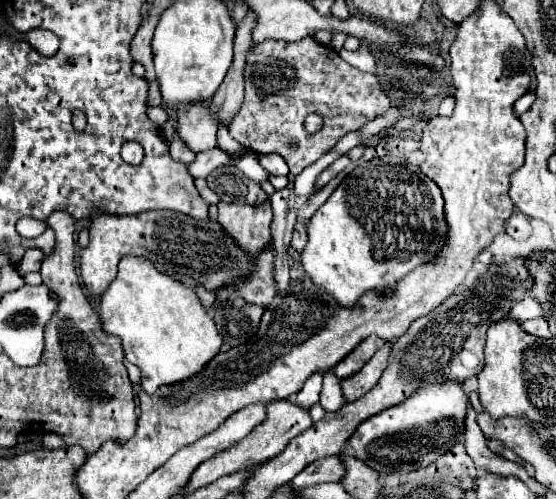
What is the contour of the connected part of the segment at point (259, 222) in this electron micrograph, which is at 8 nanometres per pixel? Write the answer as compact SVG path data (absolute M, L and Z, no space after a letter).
M266 199L260 205L220 201L218 221L246 253L256 253L264 249L264 245L272 239L270 237L270 223L272 223L270 199Z

